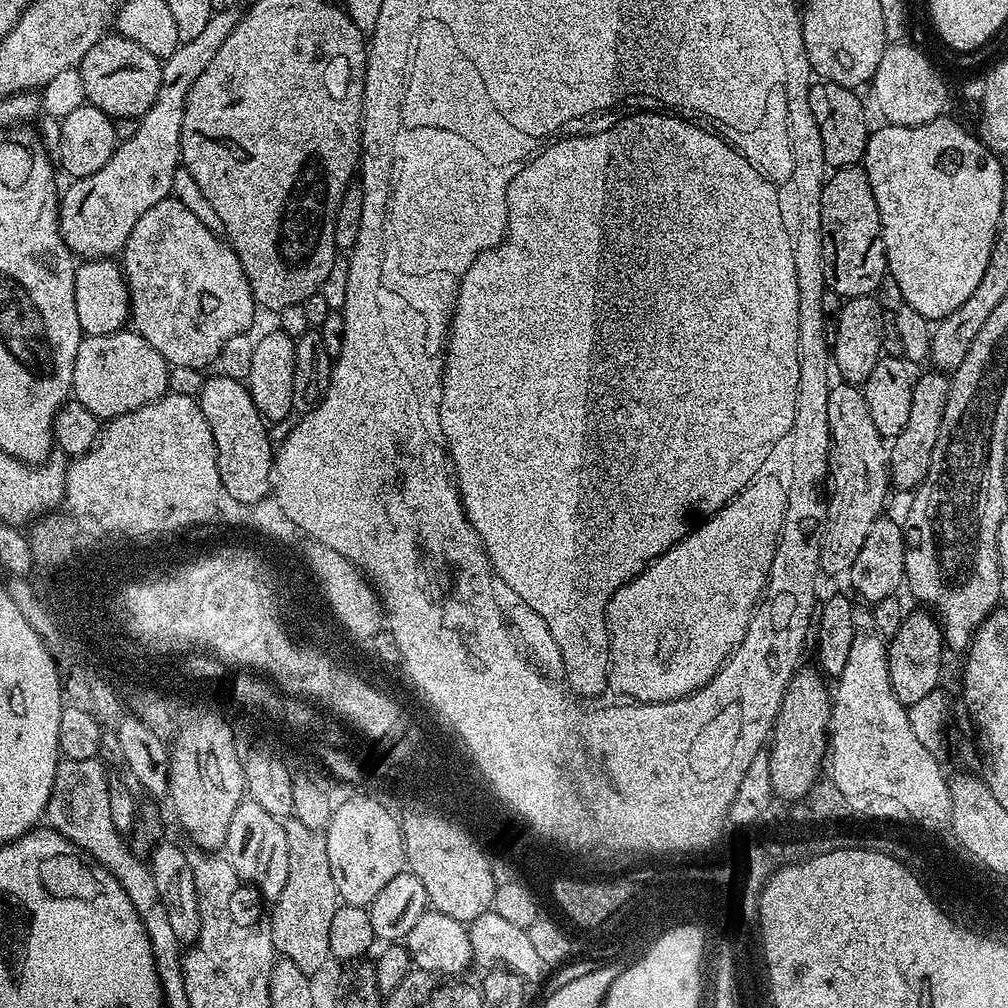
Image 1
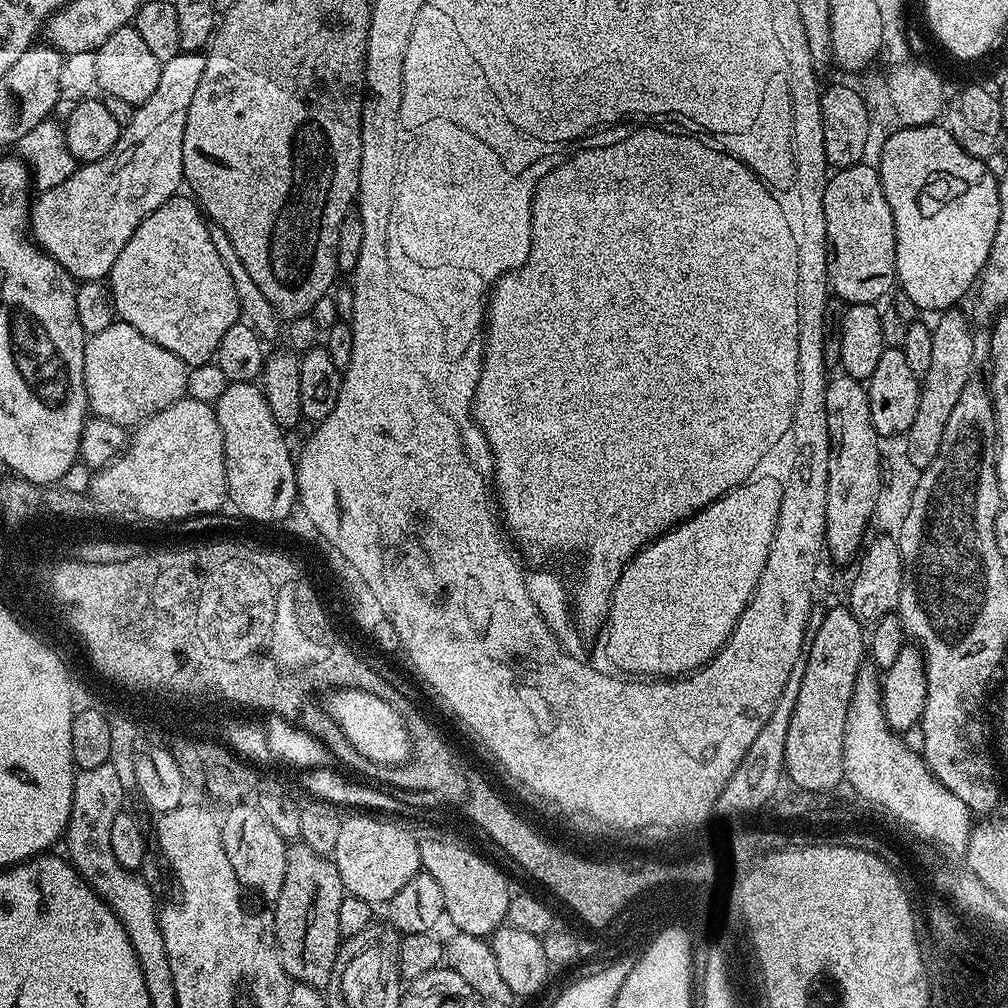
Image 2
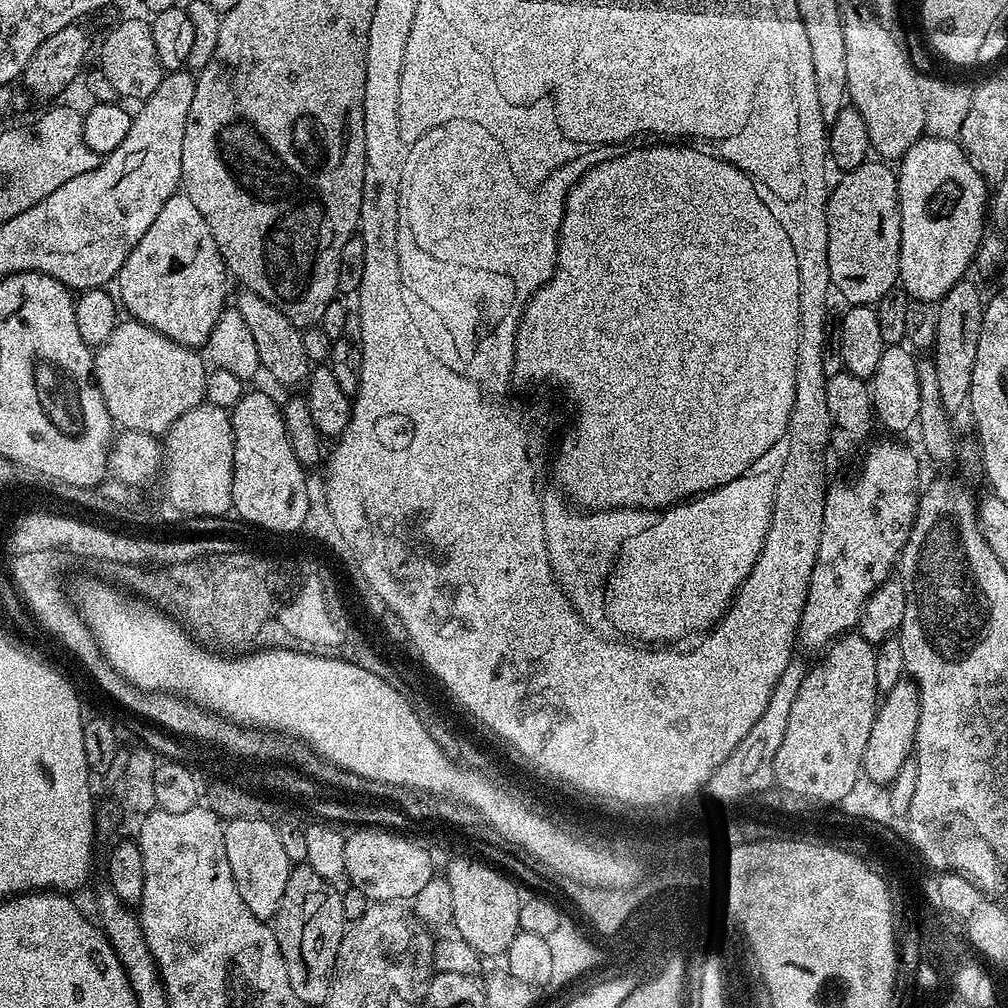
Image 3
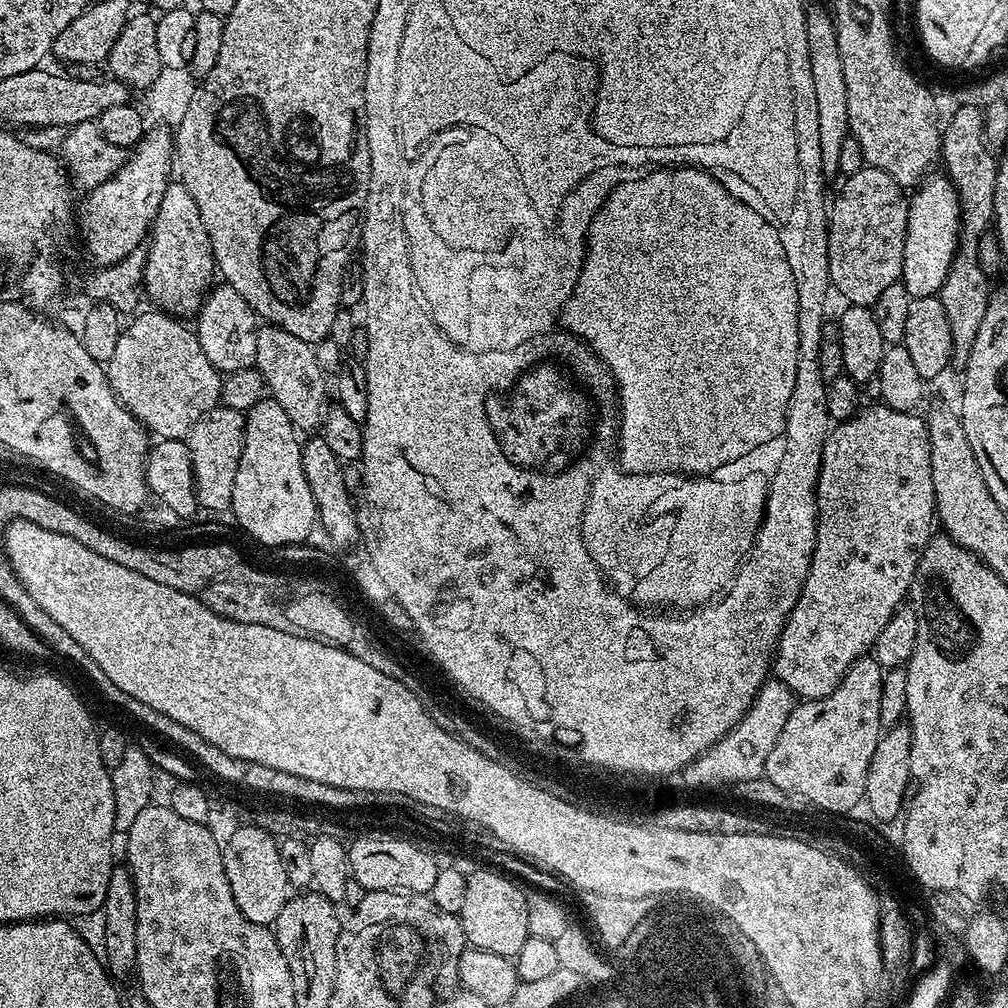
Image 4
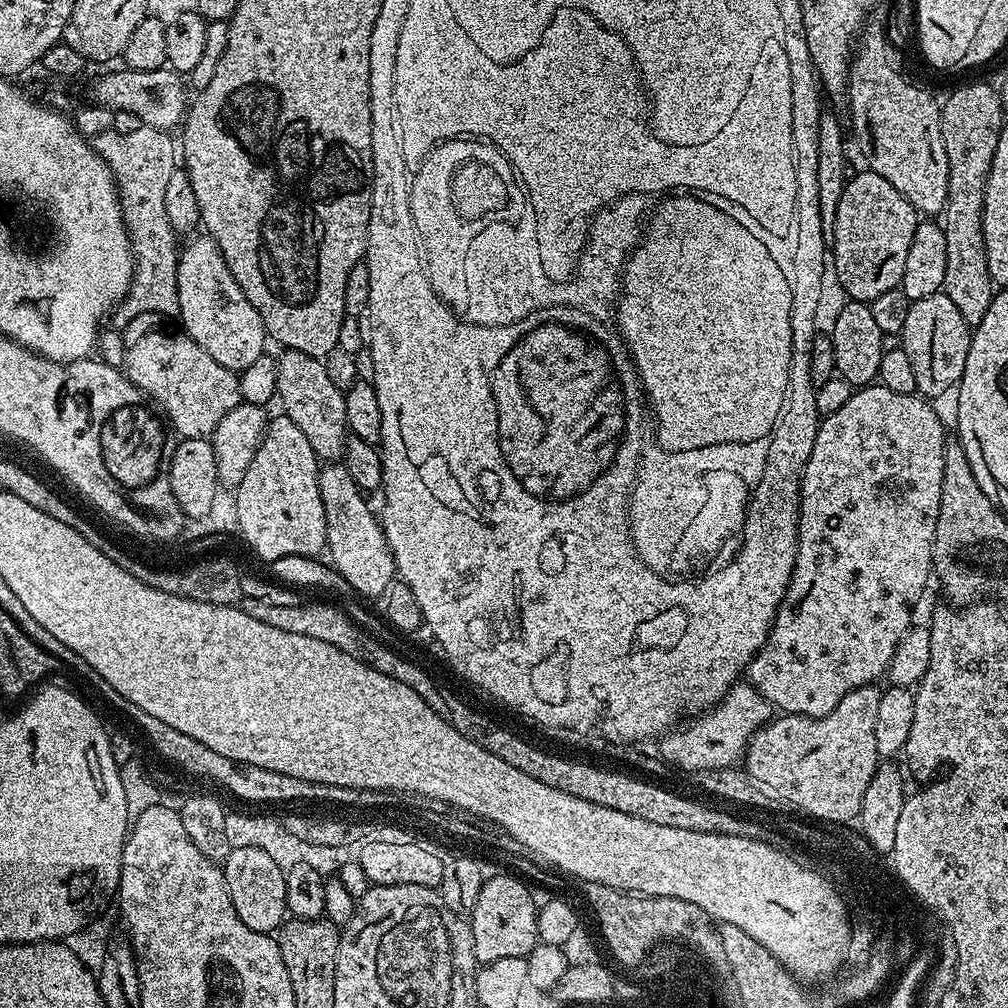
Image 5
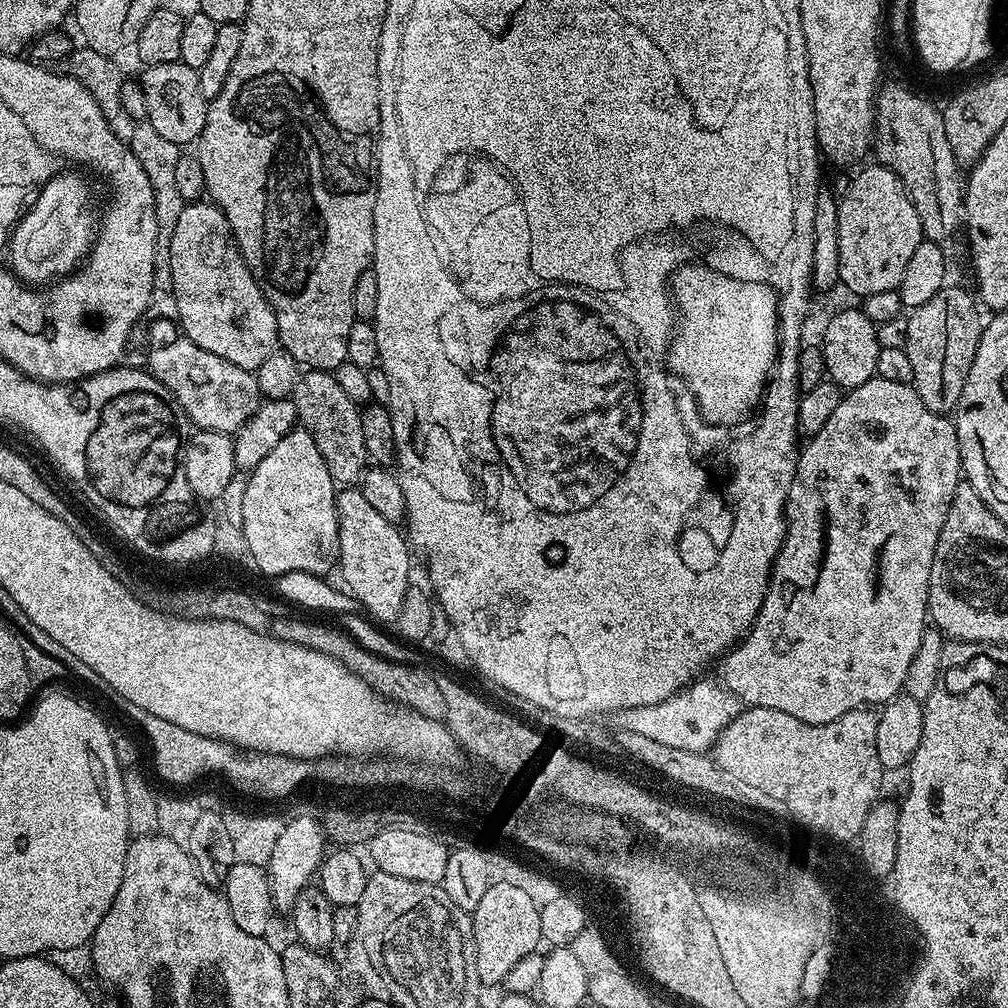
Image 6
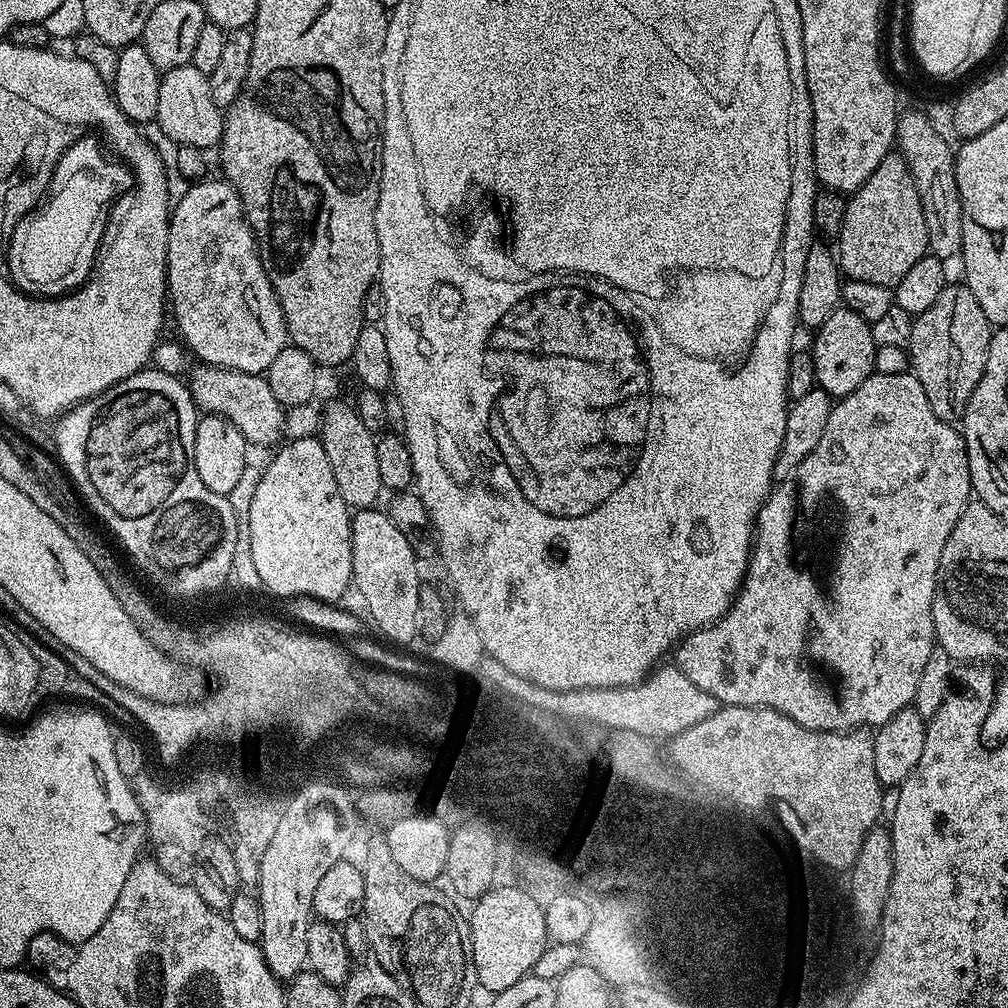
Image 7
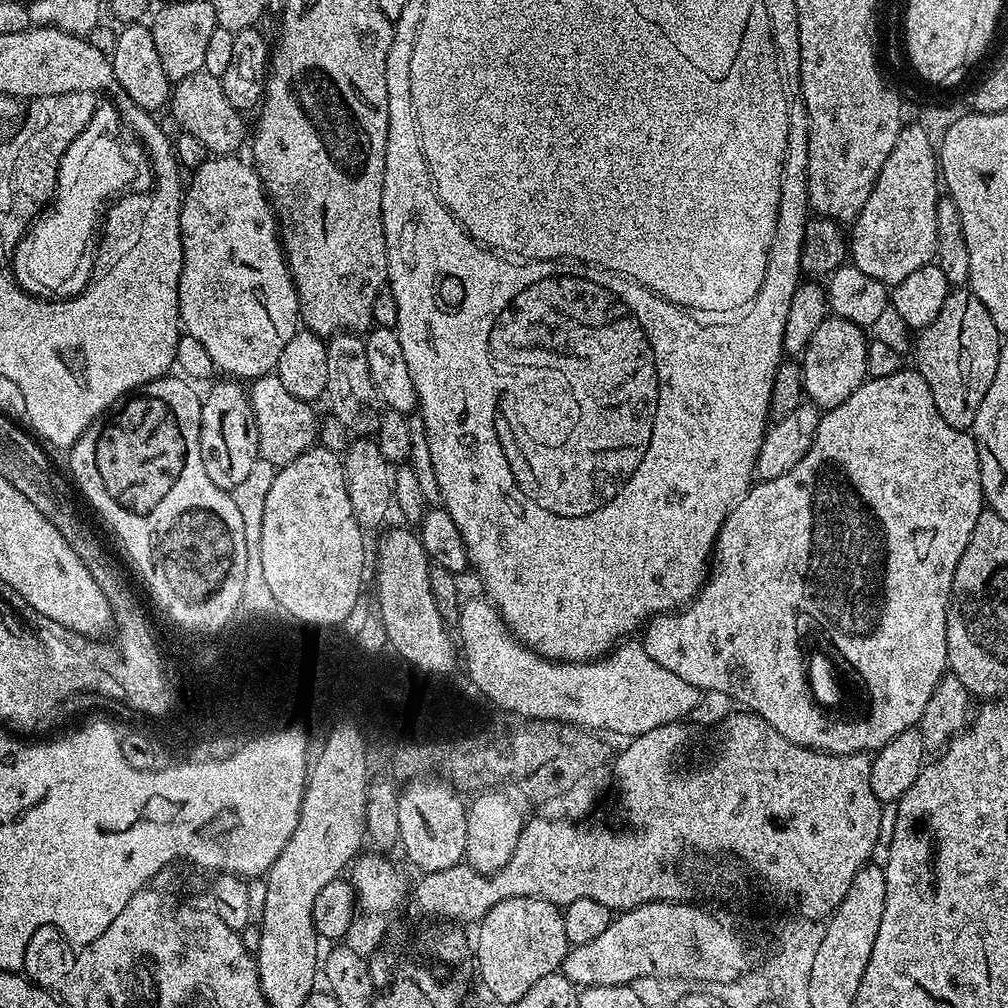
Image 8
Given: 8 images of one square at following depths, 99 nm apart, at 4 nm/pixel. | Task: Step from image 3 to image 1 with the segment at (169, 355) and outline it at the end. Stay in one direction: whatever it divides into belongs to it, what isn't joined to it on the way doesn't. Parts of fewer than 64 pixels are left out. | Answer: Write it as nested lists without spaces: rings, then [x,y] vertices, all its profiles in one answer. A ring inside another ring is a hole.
[[[134,330],[84,336],[74,357],[72,396],[82,402],[90,414],[107,422],[162,399],[168,392],[169,367],[162,354]]]

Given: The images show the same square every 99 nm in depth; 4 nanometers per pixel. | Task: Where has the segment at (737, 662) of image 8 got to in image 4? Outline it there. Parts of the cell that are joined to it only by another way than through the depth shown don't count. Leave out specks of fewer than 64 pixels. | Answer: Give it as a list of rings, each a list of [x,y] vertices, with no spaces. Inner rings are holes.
[[[875,402],[867,408],[861,407],[855,416],[849,420],[841,420],[829,431],[824,440],[820,477],[816,483],[816,541],[812,555],[812,568],[802,586],[802,594],[789,614],[786,626],[780,635],[780,642],[774,653],[774,676],[791,690],[793,696],[801,701],[821,700],[826,694],[835,690],[842,677],[848,672],[848,667],[860,656],[869,655],[876,644],[878,634],[890,622],[896,609],[905,603],[912,590],[914,570],[918,566],[918,558],[922,558],[922,550],[934,535],[936,514],[936,495],[934,494],[934,478],[930,478],[930,438],[924,425],[924,416],[916,412],[894,410],[882,402]]]

